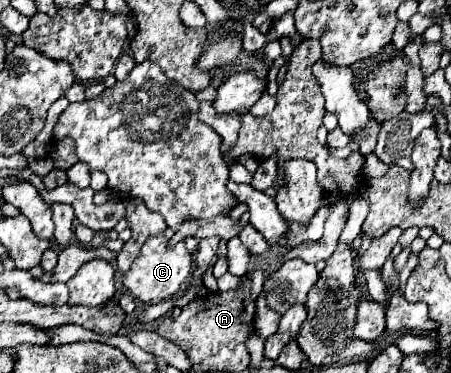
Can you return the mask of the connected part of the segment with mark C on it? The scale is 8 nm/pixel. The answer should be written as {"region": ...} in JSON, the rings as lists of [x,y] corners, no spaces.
{"region":[[[157,235],[149,237],[143,243],[129,271],[123,273],[123,285],[135,299],[143,303],[159,303],[173,297],[181,289],[181,285],[191,279],[191,273],[193,273],[193,255],[187,251],[185,243],[177,243],[175,247],[169,249],[165,237]]]}

